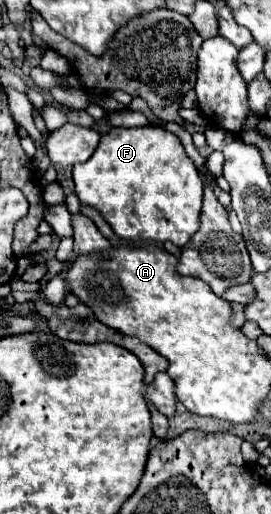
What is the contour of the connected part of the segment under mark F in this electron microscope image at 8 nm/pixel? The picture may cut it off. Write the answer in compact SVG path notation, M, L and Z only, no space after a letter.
M153 125L109 129L101 135L91 159L73 167L73 181L81 203L99 209L125 241L171 241L183 247L197 231L203 181L179 137L167 129Z

